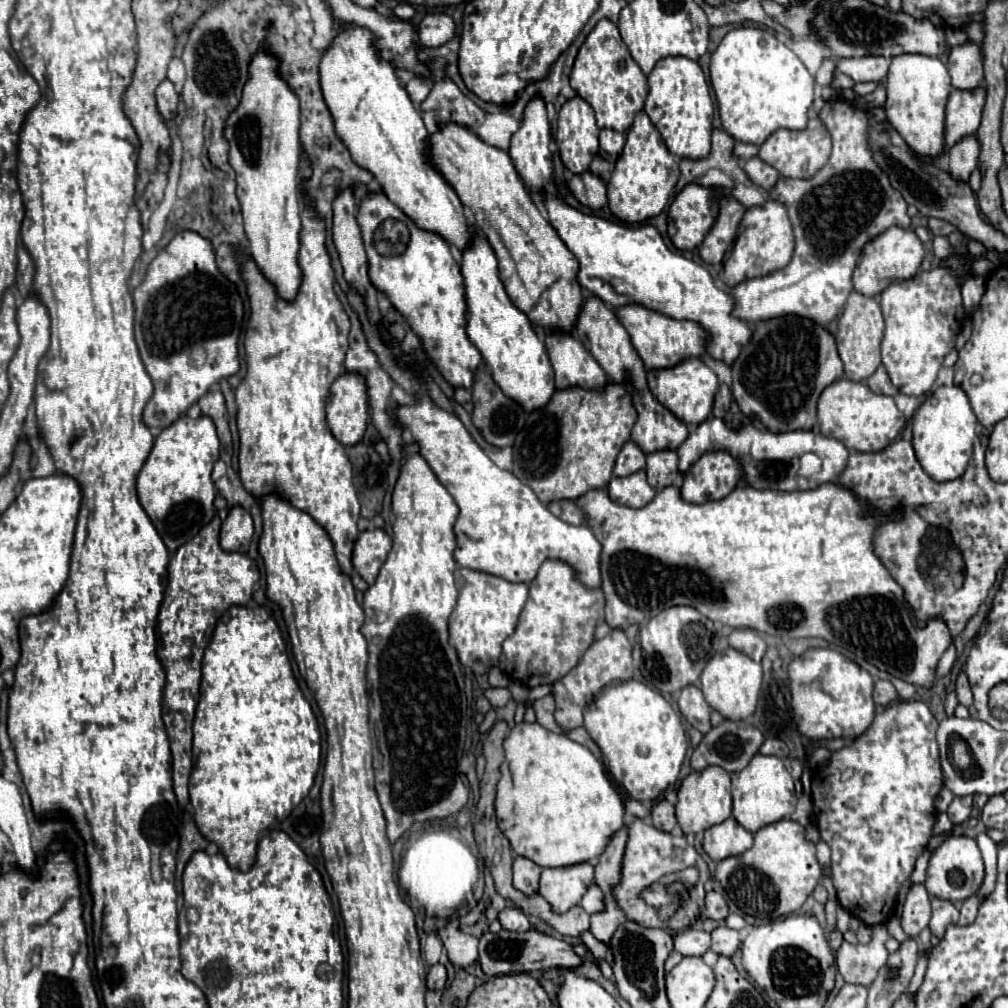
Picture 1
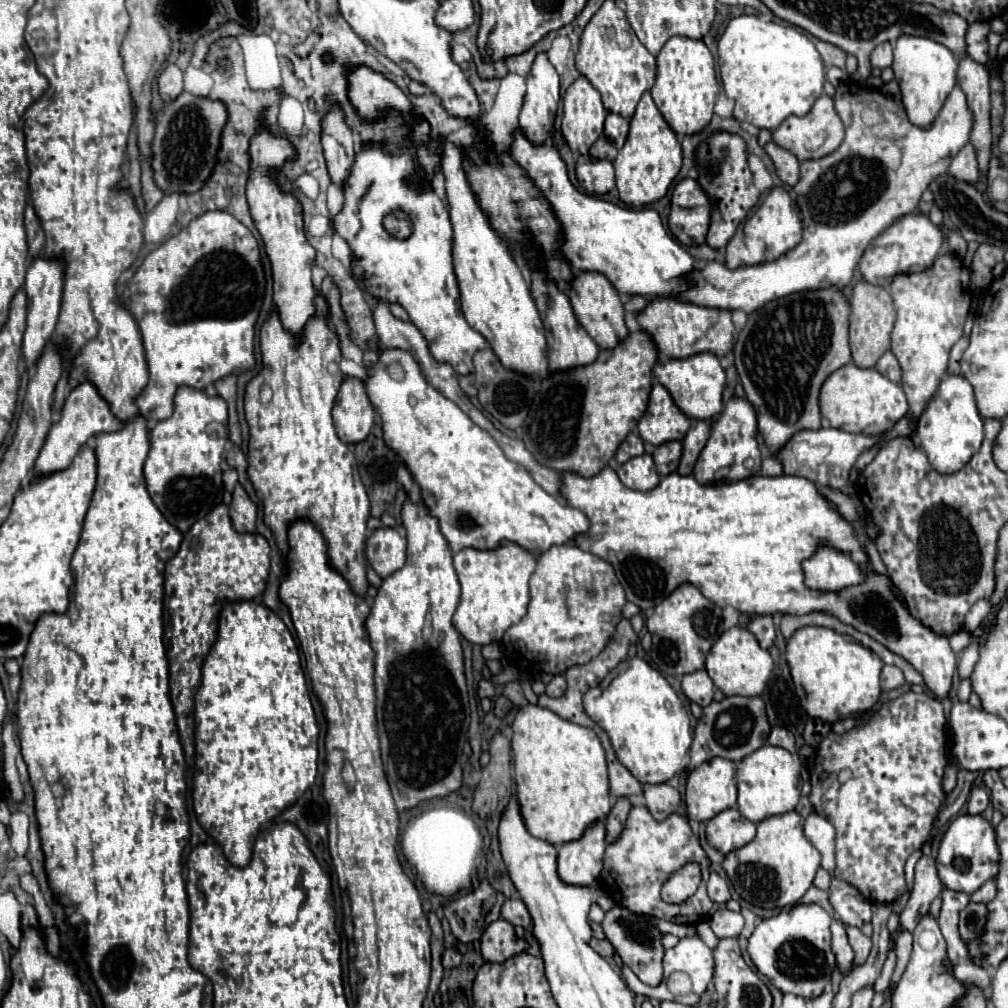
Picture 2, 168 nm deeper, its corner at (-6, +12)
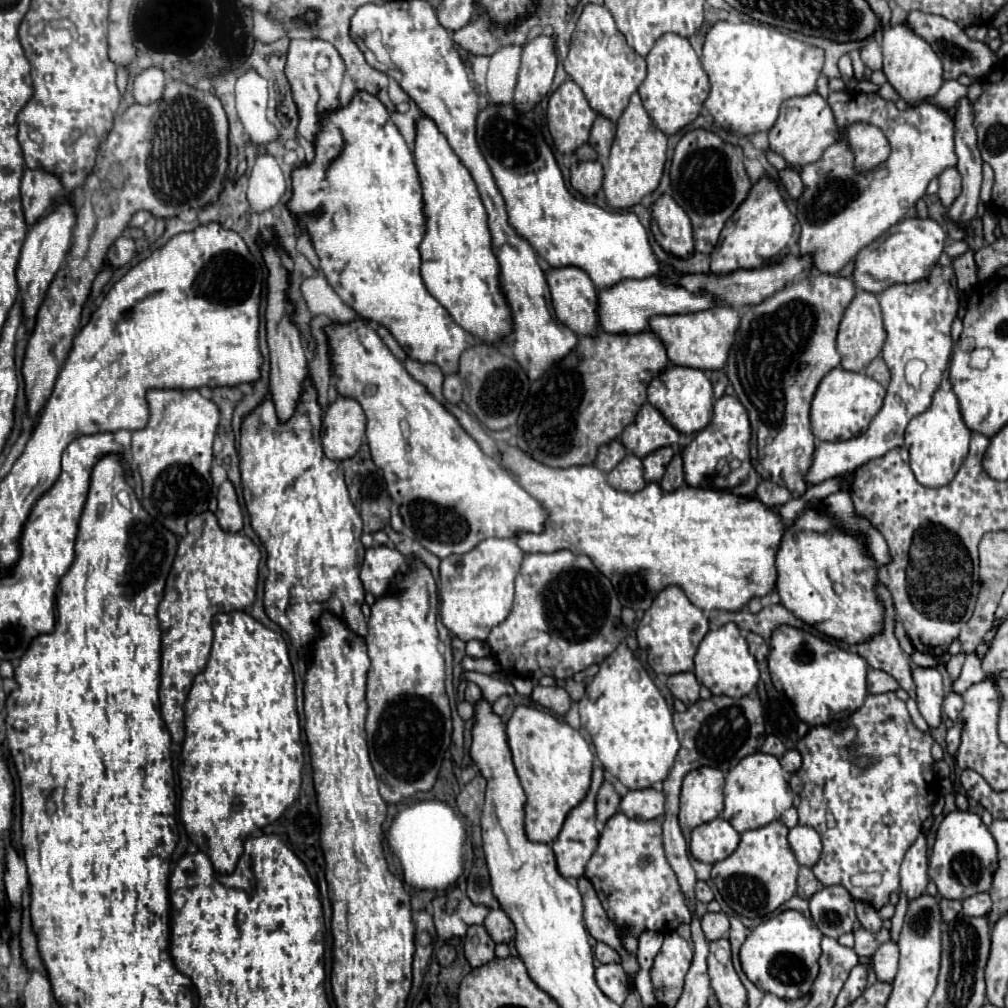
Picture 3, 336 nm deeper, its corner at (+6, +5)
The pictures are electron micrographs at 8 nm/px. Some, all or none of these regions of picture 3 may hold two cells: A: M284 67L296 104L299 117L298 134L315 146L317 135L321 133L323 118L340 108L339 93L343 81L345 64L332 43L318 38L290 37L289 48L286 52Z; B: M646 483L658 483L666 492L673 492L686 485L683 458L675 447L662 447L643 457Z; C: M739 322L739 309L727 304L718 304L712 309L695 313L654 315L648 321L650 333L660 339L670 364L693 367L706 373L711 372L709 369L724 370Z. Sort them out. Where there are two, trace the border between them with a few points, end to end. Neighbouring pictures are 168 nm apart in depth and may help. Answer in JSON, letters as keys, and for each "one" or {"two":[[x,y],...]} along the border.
{"A":"one","B":{"two":[[676,452],[666,465],[664,473],[660,478],[660,483]]},"C":"one"}

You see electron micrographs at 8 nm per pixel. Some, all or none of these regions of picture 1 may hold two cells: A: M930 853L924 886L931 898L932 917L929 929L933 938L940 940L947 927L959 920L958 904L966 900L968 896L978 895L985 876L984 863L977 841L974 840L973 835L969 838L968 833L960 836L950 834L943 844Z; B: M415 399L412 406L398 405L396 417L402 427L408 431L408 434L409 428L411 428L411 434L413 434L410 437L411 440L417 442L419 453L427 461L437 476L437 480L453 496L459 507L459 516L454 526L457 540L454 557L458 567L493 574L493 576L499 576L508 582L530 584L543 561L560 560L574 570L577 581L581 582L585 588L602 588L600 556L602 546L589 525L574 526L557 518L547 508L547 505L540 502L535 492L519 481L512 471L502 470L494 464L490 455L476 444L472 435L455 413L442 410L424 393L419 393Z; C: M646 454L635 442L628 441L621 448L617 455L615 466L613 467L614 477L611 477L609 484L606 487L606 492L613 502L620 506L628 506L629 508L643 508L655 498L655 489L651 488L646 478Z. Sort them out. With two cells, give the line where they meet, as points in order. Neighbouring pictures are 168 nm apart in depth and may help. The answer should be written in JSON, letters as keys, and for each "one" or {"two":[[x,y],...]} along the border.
{"A":{"two":[[931,898],[933,896],[939,897],[942,900],[952,901],[957,904]]},"B":"one","C":{"two":[[643,470],[638,469],[628,475],[614,477]]}}

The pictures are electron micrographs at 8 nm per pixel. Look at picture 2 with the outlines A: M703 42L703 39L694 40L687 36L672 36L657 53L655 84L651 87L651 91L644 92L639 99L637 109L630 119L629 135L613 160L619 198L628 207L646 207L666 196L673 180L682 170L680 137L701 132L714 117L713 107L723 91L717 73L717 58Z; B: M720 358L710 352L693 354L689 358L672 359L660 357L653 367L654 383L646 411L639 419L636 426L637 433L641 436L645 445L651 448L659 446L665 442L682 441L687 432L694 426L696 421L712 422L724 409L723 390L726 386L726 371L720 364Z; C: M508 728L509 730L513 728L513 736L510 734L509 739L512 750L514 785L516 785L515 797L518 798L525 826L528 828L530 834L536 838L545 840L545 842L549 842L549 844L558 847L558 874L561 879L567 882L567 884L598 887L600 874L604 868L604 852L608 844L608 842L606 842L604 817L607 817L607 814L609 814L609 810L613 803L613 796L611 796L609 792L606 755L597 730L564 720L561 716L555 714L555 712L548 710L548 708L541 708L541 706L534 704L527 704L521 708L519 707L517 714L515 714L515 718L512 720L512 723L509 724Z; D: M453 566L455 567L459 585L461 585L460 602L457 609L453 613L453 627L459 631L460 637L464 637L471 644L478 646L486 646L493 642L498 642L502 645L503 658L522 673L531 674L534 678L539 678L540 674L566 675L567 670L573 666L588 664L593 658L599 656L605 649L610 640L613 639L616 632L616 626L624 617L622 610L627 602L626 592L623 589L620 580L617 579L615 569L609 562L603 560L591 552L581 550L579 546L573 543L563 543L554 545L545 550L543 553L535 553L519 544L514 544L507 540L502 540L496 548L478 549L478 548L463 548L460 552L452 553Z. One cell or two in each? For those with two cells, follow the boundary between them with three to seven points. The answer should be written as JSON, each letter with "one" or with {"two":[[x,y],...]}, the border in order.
{"A":{"two":[[650,91],[650,96],[658,111],[679,137]]},"B":{"two":[[655,380],[665,388],[672,401],[693,422]]},"C":{"two":[[603,819],[596,819],[579,837],[571,841],[565,841],[558,847]]},"D":{"two":[[538,553],[536,564],[528,579],[529,601],[526,612],[502,634],[500,642]]}}

